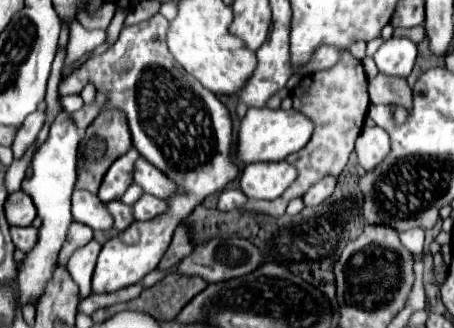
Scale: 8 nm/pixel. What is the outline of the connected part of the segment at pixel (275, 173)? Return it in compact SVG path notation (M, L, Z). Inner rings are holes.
M288 162L248 164L240 174L240 188L252 200L276 200L296 178L296 168Z

